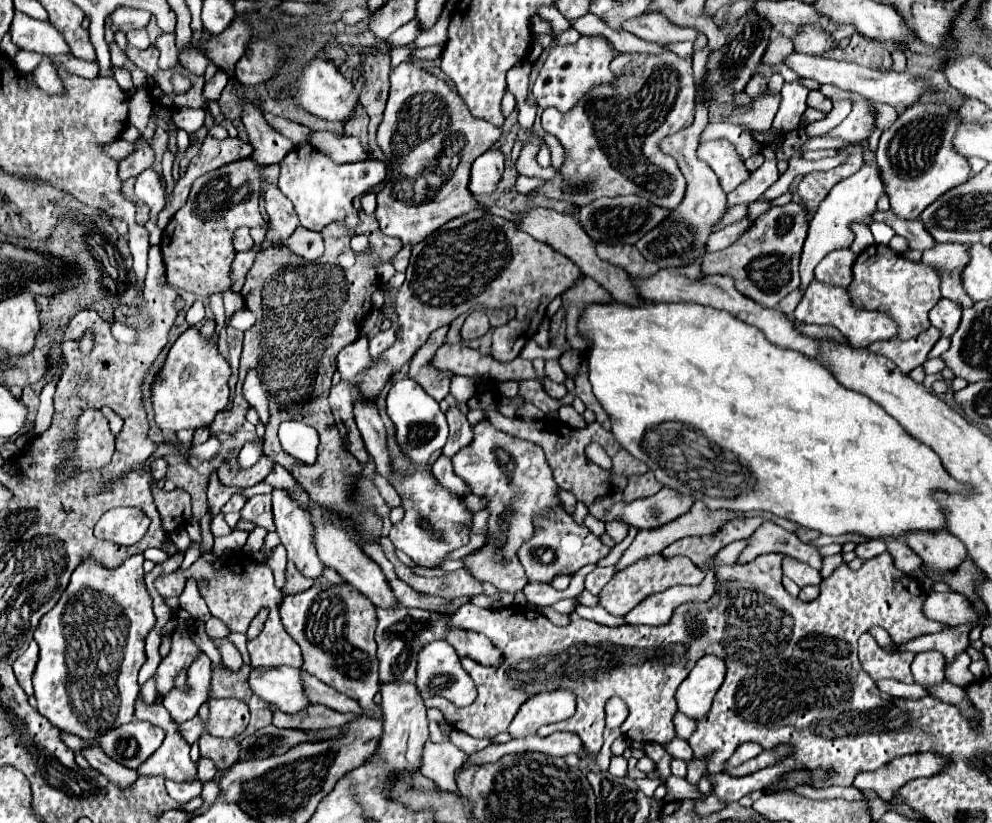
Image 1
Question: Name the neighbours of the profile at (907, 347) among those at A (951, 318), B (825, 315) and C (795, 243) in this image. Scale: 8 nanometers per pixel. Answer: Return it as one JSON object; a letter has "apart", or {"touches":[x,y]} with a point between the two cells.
{"A":{"touches":[937,329]},"B":{"touches":[881,339]},"C":"apart"}

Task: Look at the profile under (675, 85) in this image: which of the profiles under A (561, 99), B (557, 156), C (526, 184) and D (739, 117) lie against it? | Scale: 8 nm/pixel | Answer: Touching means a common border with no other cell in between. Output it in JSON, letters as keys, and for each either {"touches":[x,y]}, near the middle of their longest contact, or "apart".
{"A":{"touches":[590,92]},"B":{"touches":[561,144]},"C":{"touches":[537,187]},"D":"apart"}

